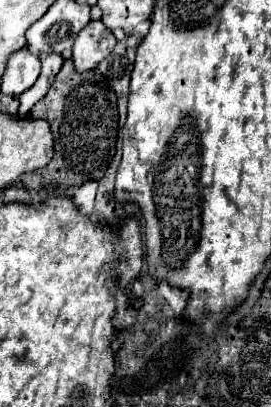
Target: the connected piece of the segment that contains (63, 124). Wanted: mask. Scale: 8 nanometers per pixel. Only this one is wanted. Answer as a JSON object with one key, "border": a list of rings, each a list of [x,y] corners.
{"border":[[[71,58],[65,60],[49,92],[33,106],[31,116],[49,120],[55,138],[55,156],[45,168],[21,178],[21,182],[27,188],[43,190],[43,184],[51,182],[63,184],[65,188],[73,188],[81,186],[87,180],[103,178],[115,154],[119,112],[117,112],[117,96],[111,90],[111,84],[97,70],[87,70],[79,74]]]}

